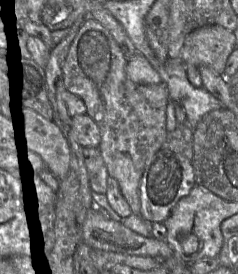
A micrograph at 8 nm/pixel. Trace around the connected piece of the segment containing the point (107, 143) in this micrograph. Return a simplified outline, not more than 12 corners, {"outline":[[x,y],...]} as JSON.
{"outline":[[88,17],[63,85],[98,147],[133,214],[163,147],[167,85],[126,75],[128,55]]}

